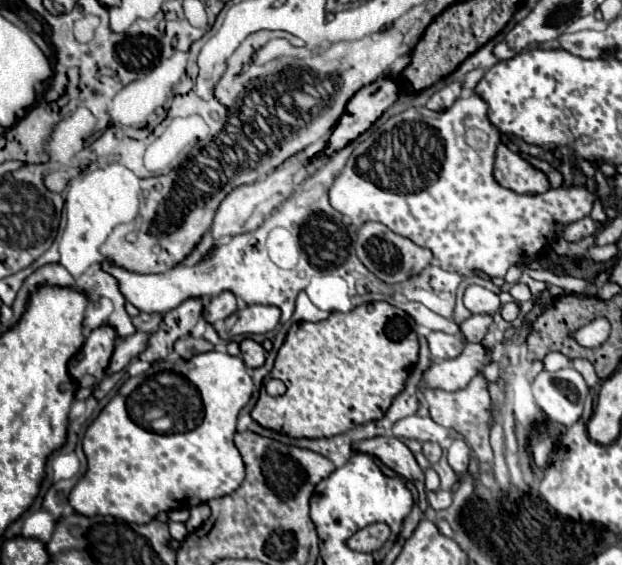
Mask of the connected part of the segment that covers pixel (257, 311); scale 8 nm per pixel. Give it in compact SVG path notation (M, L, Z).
M247 305L241 311L229 315L223 323L217 325L217 333L221 339L229 341L235 335L251 335L251 333L269 333L277 327L281 317L281 309L273 305Z

